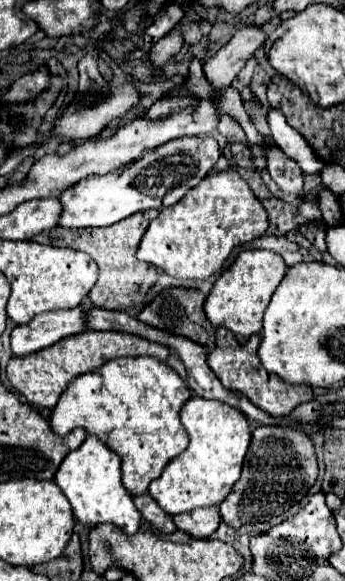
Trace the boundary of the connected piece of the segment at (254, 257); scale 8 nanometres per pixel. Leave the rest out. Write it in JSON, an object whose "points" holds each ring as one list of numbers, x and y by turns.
{"points":[[253,249,241,251,235,263,221,273,221,277,213,283,209,297,205,299,205,315,213,327,227,327,235,333,239,343,245,343,251,335,261,333,263,315,269,305,273,291,279,287,281,279,287,273,287,265,279,253]]}

